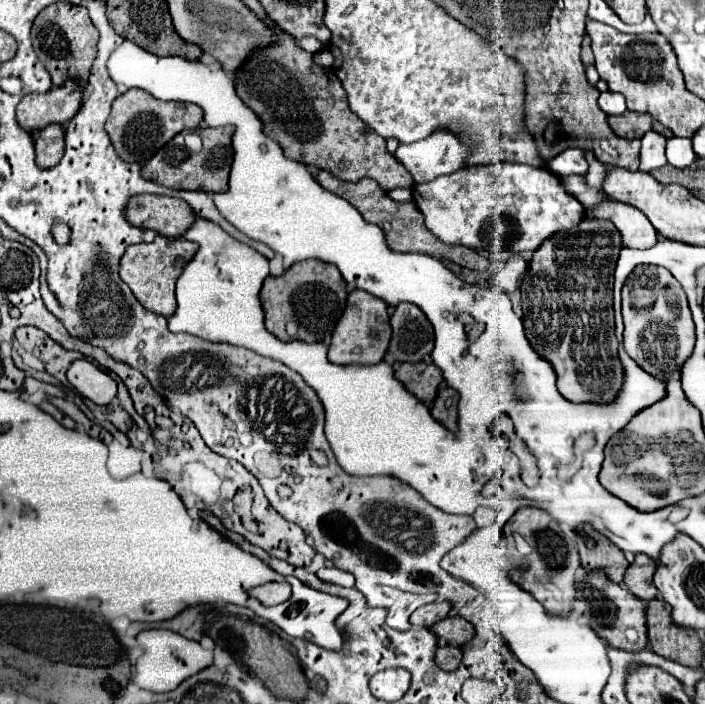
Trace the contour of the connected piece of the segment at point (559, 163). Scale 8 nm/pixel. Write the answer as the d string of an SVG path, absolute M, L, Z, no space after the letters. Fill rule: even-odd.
M570 147L550 161L550 169L554 169L560 175L584 175L588 171L586 151Z

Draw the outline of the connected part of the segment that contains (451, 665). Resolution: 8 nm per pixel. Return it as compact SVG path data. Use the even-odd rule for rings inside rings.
M444 645L444 647L438 647L436 649L436 665L444 671L454 671L458 665L460 665L460 659L462 659L462 651L460 647L454 647L454 645Z

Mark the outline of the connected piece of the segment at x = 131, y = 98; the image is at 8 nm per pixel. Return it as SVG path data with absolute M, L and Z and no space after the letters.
M128 89L112 103L110 117L106 121L106 133L122 161L146 163L160 147L164 147L182 129L196 129L202 123L202 109L194 103L158 101L142 89Z

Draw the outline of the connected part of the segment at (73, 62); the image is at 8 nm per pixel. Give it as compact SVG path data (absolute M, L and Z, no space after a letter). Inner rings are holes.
M68 3L50 5L34 21L32 43L34 43L34 49L40 57L40 61L46 65L48 73L52 75L52 85L62 87L68 79L74 79L80 83L82 89L86 89L90 67L96 57L98 31L90 23L88 11L84 7L76 7L76 5L68 5Z

